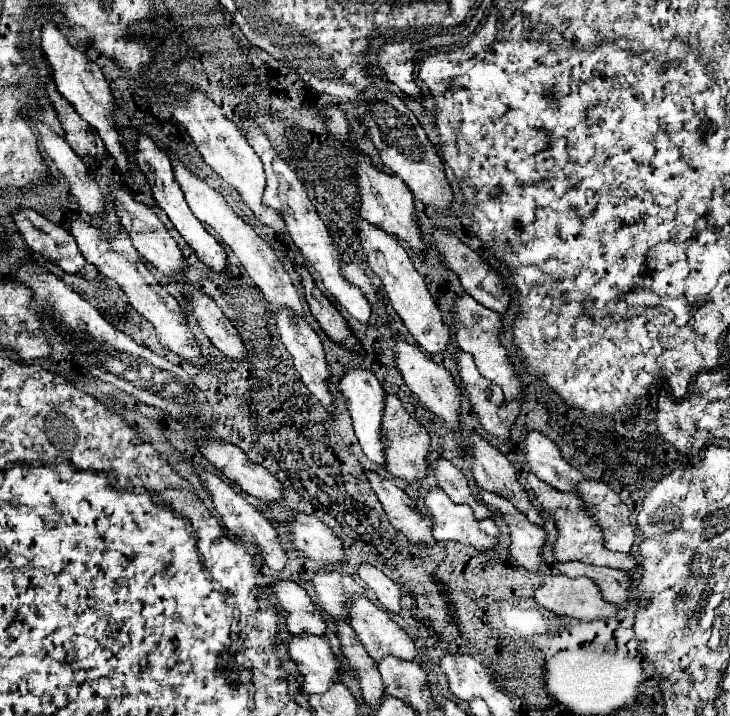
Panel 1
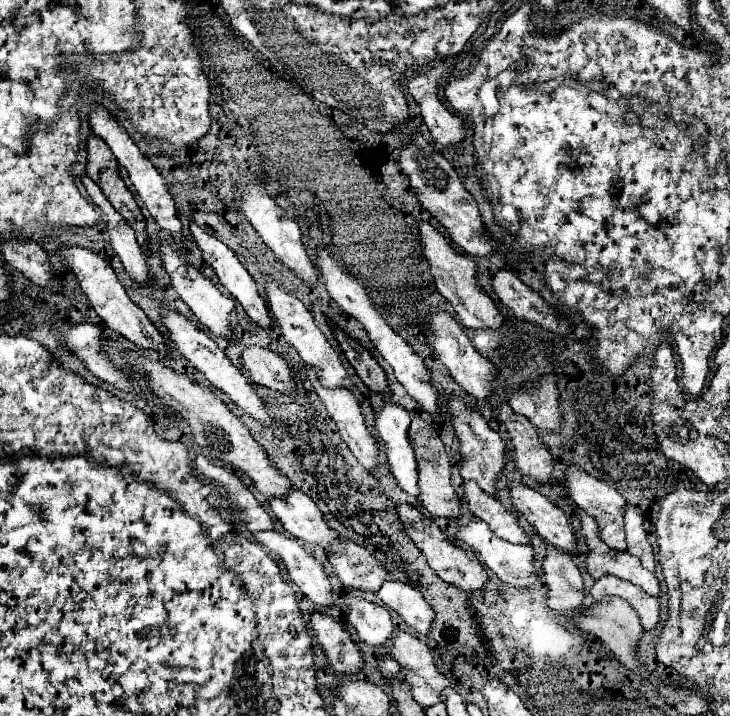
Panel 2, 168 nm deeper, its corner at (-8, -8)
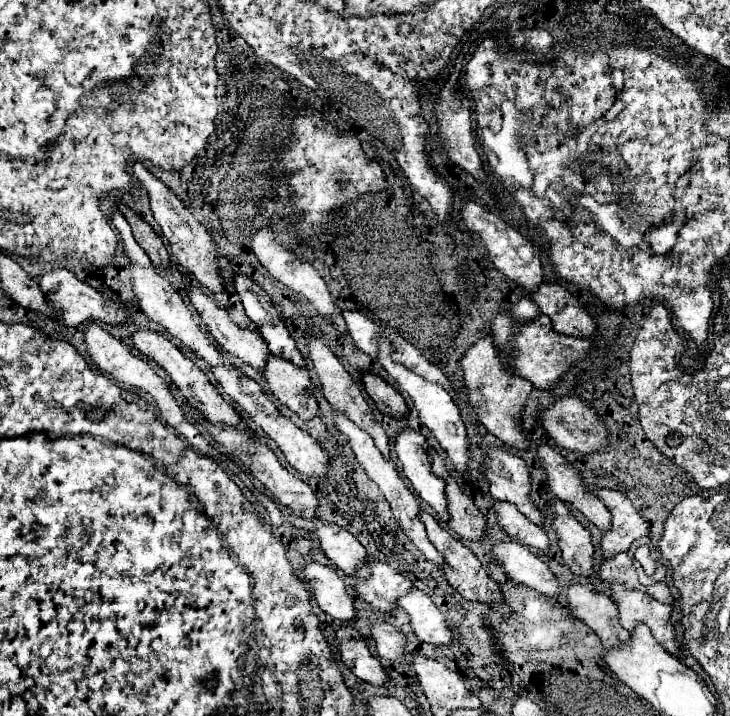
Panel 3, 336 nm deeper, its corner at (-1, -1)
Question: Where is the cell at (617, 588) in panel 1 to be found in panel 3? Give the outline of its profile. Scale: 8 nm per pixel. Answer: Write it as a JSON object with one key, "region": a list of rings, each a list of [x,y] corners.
{"region":[[[608,583],[612,589],[612,597],[616,599],[620,611],[620,623],[624,629],[634,631],[638,623],[644,623],[652,629],[656,641],[674,657],[682,657],[680,643],[676,641],[676,627],[670,619],[672,607],[652,601],[642,591],[628,591],[622,585]]]}

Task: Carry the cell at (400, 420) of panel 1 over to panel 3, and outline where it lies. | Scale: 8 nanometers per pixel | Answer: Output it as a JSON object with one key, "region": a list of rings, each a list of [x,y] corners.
{"region":[[[430,449],[430,453],[432,453],[432,459],[434,459],[432,471],[436,475],[442,475],[444,481],[448,483],[446,485],[446,491],[448,491],[448,511],[450,511],[448,527],[454,533],[458,533],[462,539],[466,539],[466,541],[478,541],[478,539],[486,537],[486,517],[474,505],[472,497],[468,497],[458,487],[458,483],[448,475],[442,457],[434,449]]]}

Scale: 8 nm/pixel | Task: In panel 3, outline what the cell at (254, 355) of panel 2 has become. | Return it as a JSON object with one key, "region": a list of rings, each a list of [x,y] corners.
{"region":[[[270,355],[264,369],[264,379],[270,385],[274,397],[290,407],[300,419],[308,421],[316,415],[318,401],[314,397],[314,385],[306,369]]]}

